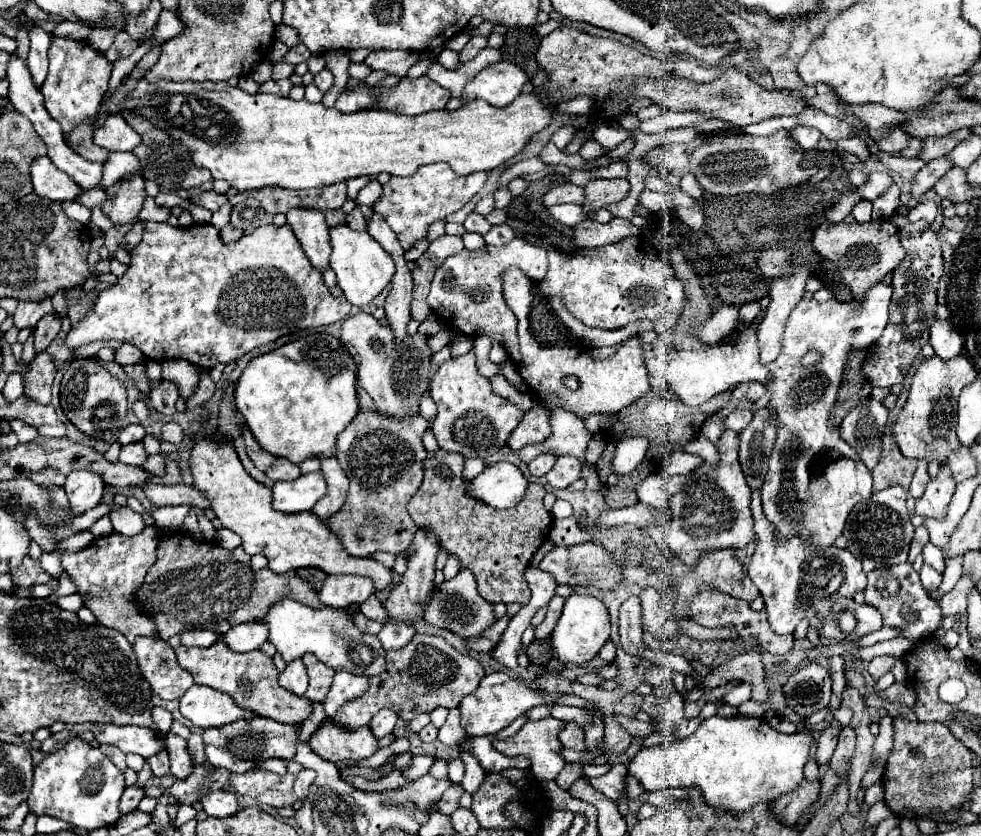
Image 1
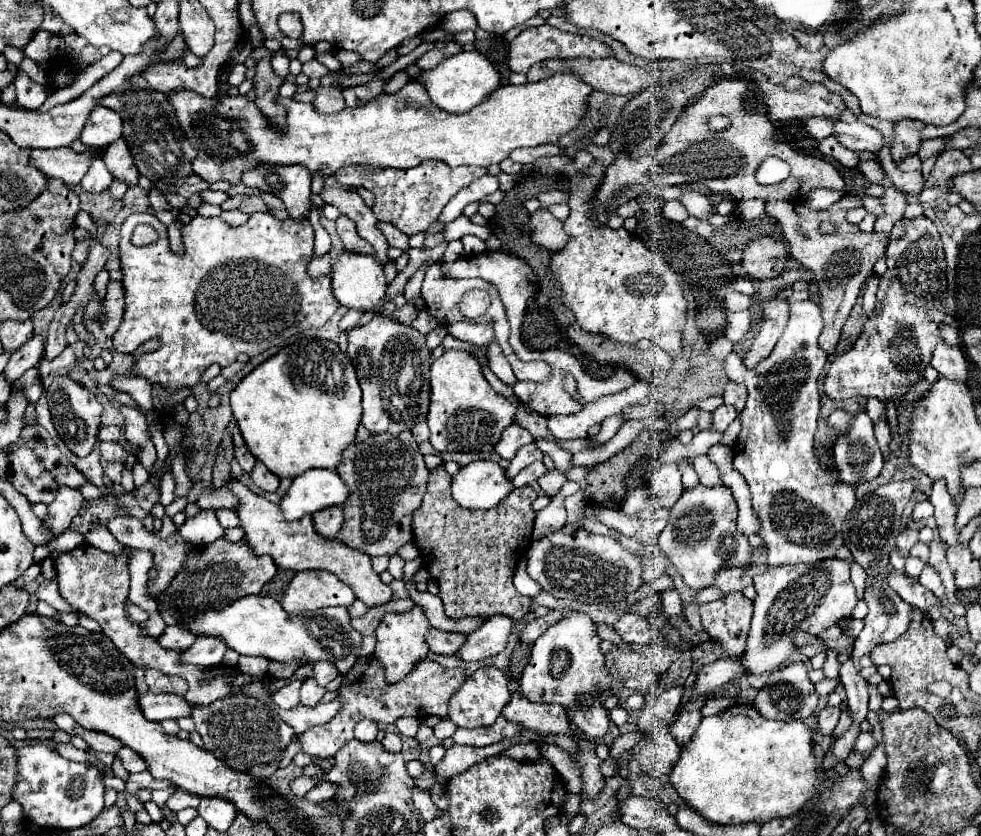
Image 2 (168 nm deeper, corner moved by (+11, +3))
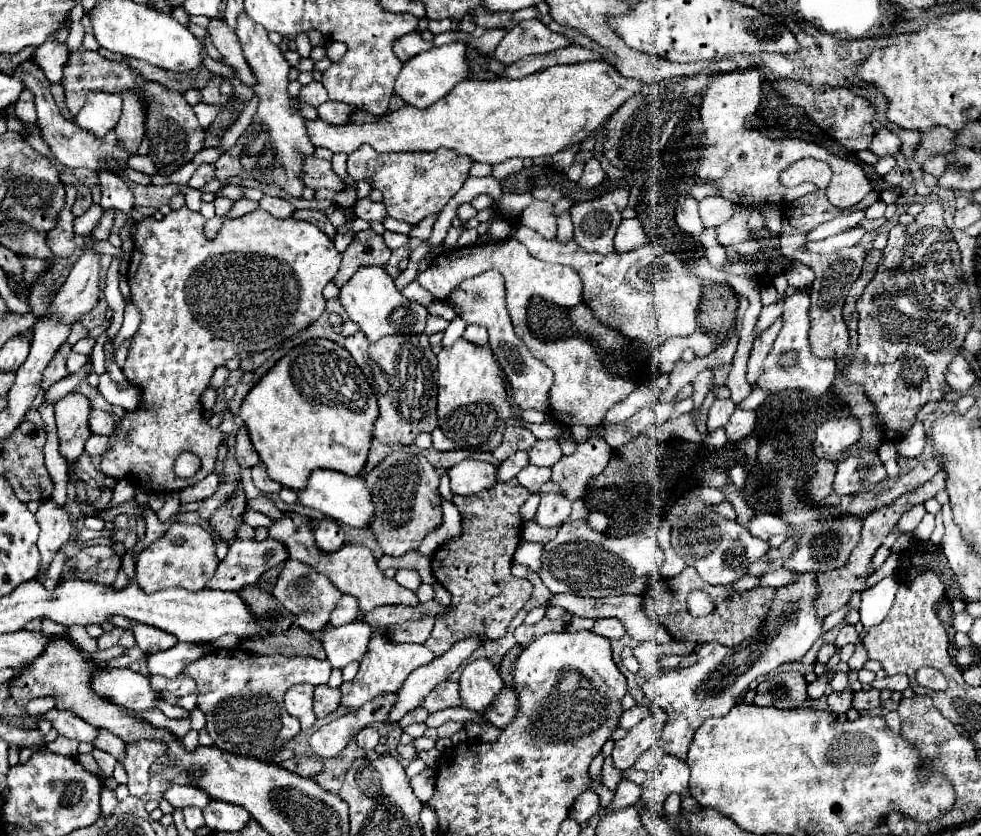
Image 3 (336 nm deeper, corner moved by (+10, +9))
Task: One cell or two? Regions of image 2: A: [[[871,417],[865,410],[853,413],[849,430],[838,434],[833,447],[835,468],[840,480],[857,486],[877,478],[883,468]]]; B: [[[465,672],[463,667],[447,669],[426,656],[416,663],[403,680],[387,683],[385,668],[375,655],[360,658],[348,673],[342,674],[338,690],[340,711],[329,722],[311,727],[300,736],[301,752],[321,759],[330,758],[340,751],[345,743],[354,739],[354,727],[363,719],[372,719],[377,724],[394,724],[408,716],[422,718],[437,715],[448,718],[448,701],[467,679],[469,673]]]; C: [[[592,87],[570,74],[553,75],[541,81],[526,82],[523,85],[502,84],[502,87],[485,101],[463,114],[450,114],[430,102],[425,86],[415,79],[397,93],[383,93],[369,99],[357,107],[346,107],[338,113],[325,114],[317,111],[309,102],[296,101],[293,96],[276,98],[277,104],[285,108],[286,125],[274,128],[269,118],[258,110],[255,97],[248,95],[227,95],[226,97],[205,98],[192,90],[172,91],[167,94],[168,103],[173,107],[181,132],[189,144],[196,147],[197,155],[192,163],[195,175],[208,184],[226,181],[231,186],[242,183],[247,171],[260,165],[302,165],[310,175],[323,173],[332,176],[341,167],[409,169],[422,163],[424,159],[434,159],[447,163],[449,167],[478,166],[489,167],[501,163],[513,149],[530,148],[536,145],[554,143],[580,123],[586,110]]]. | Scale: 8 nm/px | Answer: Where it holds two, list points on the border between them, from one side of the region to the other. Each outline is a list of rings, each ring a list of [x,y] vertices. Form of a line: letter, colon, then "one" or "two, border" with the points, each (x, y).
A: one
B: one
C: one

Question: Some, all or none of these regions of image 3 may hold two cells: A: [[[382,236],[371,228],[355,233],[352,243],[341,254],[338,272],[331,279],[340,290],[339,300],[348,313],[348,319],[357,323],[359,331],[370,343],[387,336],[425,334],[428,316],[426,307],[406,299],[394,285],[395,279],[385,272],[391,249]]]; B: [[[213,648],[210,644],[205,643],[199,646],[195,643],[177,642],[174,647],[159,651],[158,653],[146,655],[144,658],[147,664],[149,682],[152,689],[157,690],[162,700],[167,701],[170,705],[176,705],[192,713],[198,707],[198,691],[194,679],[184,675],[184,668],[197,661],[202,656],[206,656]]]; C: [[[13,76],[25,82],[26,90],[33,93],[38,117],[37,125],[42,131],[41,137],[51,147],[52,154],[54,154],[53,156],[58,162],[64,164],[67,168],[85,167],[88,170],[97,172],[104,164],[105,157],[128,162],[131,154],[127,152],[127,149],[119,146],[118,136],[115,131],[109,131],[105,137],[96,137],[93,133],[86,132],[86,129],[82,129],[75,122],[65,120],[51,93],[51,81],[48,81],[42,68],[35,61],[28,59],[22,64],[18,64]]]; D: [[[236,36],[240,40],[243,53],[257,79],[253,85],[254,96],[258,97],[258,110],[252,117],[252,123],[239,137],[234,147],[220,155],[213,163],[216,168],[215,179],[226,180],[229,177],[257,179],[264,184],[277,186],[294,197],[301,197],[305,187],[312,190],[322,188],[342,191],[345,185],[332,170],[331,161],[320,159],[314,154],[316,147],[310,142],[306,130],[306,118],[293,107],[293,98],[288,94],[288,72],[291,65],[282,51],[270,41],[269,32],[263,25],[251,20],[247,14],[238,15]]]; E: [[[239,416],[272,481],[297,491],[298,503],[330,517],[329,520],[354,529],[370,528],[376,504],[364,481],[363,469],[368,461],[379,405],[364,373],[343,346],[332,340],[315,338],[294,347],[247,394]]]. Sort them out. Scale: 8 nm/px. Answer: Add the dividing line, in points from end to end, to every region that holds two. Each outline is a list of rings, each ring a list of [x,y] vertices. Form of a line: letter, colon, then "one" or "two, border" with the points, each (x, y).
A: two, border (384, 267), (382, 265), (360, 266), (340, 289)
B: two, border (182, 672), (171, 677), (158, 674), (149, 676)
C: one
D: two, border (313, 154), (306, 154), (301, 161), (300, 180), (305, 186)
E: two, border (362, 475), (349, 476), (337, 470), (317, 468), (309, 476), (306, 486), (297, 491)

